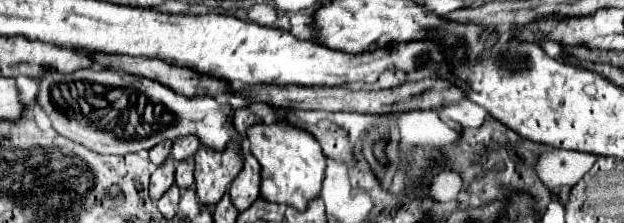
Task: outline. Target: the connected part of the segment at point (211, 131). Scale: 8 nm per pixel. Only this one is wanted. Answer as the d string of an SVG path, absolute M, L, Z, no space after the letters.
M45 67L45 73L37 77L39 91L37 91L37 103L45 109L49 115L53 129L61 133L63 137L81 143L97 153L103 155L125 155L125 153L139 153L149 151L161 141L175 141L187 135L195 135L201 145L225 151L229 143L243 143L243 135L235 129L231 121L231 103L217 101L207 95L199 97L185 97L175 93L173 89L159 85L153 79L147 77L131 77L131 75L119 75L111 69L79 69L77 73L59 73L53 67Z

